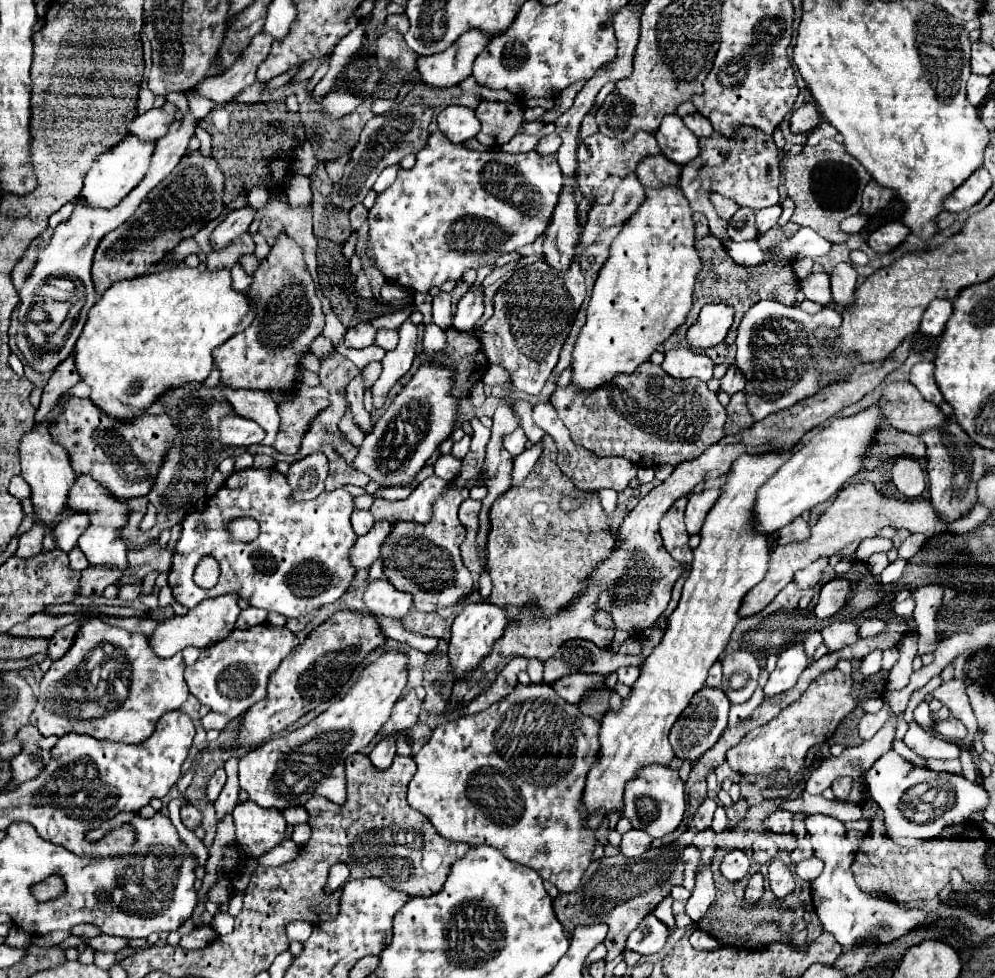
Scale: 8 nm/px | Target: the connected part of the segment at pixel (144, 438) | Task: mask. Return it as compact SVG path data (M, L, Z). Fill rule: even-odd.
M70 399L58 423L52 425L52 437L66 447L76 473L90 473L116 497L130 499L152 491L158 469L178 437L178 427L166 415L144 415L134 423L118 423L94 409L90 399Z

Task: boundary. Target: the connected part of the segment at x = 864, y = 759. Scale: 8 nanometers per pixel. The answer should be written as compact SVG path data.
M896 717L888 719L886 725L870 741L864 741L858 747L848 747L838 757L828 757L808 777L806 791L810 795L820 795L838 777L852 777L852 779L862 777L876 763L876 759L890 749L894 735L896 735Z

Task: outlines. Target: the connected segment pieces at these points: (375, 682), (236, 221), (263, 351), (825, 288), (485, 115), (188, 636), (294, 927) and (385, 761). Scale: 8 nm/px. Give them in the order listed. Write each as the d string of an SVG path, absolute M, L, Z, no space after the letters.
M388 649L384 655L380 655L374 663L362 669L358 681L352 685L352 689L332 707L328 707L322 715L318 715L314 721L308 725L286 733L278 735L260 747L252 749L246 753L240 763L238 763L238 777L240 777L240 789L244 789L250 797L250 801L258 803L260 807L274 807L278 811L284 811L294 805L304 805L310 797L320 795L326 797L328 801L334 801L336 805L346 803L346 775L344 775L344 763L346 757L352 753L362 751L380 731L380 727L388 721L394 703L402 695L402 689L408 683L408 657L400 649Z
M248 205L242 207L242 209L238 209L238 211L228 213L228 217L212 231L212 237L210 237L212 249L222 249L232 239L236 239L242 233L246 233L248 227L250 227L250 223L254 221L254 215L256 215L256 211L252 207L248 207Z
M286 233L278 235L270 255L254 273L248 293L256 305L250 327L230 337L212 353L214 365L220 371L220 381L234 389L292 393L296 389L302 355L310 351L312 341L324 331L324 313L316 297L314 279L306 269L302 249Z
M812 273L810 277L800 281L800 289L806 295L806 299L816 301L820 305L828 305L832 299L830 293L830 277L826 273Z
M482 101L476 109L482 123L476 139L486 147L500 147L508 143L524 123L524 109L518 103L492 103Z
M222 595L222 597L216 597L216 599L206 599L200 605L196 605L194 609L190 609L184 617L172 617L172 619L158 623L158 627L150 635L150 647L162 659L174 657L176 653L180 653L186 647L206 649L206 647L226 639L234 631L234 623L236 623L238 615L240 615L238 597Z
M292 921L288 927L286 927L286 933L288 933L288 939L298 939L298 941L306 941L312 933L312 925L306 923L306 921Z
M384 737L374 745L374 749L370 753L370 761L378 769L388 769L392 765L394 755L396 755L396 739L394 737Z

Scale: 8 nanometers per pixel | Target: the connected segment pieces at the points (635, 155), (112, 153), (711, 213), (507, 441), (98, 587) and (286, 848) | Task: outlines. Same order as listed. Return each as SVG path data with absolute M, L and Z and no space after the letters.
M594 133L586 139L582 139L578 147L578 161L580 161L580 173L578 173L578 189L584 197L588 197L592 203L610 203L612 193L616 185L626 177L626 173L634 171L636 165L648 157L648 155L660 155L660 147L650 133L636 133L630 141L614 141L610 137L604 137L602 133Z
M126 137L124 141L120 141L118 145L110 147L106 153L102 153L90 165L78 199L82 199L88 207L94 207L94 209L116 207L142 181L142 177L146 175L146 169L150 165L152 153L154 153L154 143L142 143L136 137Z
M742 129L742 133L738 133L738 141L726 141L726 137L718 137L718 133L714 133L714 137L710 137L710 139L700 139L700 155L696 159L696 167L692 167L692 161L690 161L690 165L682 167L682 177L680 177L680 189L684 191L686 199L690 201L692 211L700 211L706 215L710 233L718 239L726 239L726 221L722 221L718 217L718 213L714 211L714 205L710 203L710 193L720 193L724 197L730 197L740 207L764 209L764 207L772 207L778 203L778 199L780 199L778 185L780 185L778 147L772 141L772 137L758 133L758 129Z
M518 427L516 431L512 431L510 435L506 435L504 437L504 449L512 455L512 457L516 457L516 455L520 455L524 449L526 449L526 435L524 435L524 431Z
M98 565L98 567L88 567L82 571L80 579L80 589L84 597L98 597L108 585L118 583L122 573L112 567L112 565Z
M284 839L282 845L270 849L268 853L264 853L262 857L258 857L258 865L282 865L282 863L290 863L290 859L294 855L298 855L298 845L292 839Z

